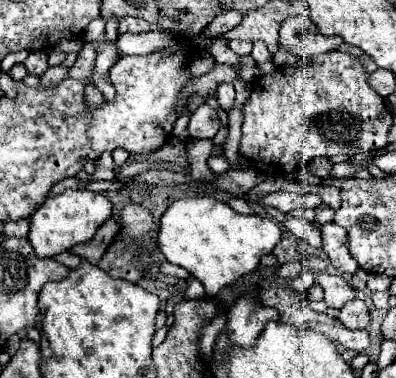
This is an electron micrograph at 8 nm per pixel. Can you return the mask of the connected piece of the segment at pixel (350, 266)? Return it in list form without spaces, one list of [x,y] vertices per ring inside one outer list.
[[[324,223],[324,225],[320,225],[320,229],[322,229],[322,251],[330,259],[332,267],[336,267],[342,273],[356,275],[360,267],[348,255],[346,231],[342,227],[338,227],[336,223]]]

